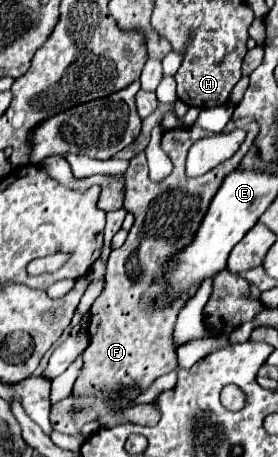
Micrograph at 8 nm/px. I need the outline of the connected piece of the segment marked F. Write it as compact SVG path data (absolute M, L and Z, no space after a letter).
M238 119L230 121L228 131L244 129L246 139L240 145L238 153L234 157L226 159L212 171L208 171L202 177L190 179L184 173L184 161L186 153L192 143L198 139L208 137L208 131L202 129L170 129L162 135L162 149L168 153L168 157L174 163L174 171L160 183L152 183L148 179L148 165L146 165L146 153L140 151L130 159L130 165L124 173L124 207L134 213L134 225L128 233L126 243L110 253L108 269L104 277L104 289L94 301L90 309L90 325L88 325L88 337L90 343L84 351L84 367L76 379L76 385L72 389L72 397L98 397L104 401L126 401L126 393L130 389L138 389L144 393L160 375L170 373L176 365L176 349L172 345L172 329L178 311L182 309L184 301L190 297L182 297L182 301L168 305L166 309L154 309L146 313L144 309L152 307L154 295L158 289L154 289L154 277L158 277L160 263L174 253L174 249L182 249L186 241L194 235L194 229L198 229L198 221L202 221L202 213L206 213L206 205L210 205L210 197L218 191L218 185L222 179L232 173L242 157L252 147L252 141L258 133L258 125L252 119Z

